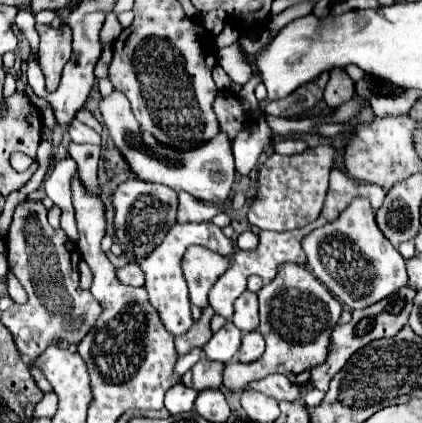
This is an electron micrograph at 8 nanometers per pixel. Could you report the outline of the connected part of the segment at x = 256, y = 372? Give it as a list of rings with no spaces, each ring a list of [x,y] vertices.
[[[279,266],[277,276],[259,290],[259,332],[263,334],[267,348],[255,362],[227,364],[223,372],[223,384],[231,390],[239,390],[253,380],[275,372],[285,374],[297,386],[307,384],[311,368],[321,366],[323,360],[327,360],[331,332],[339,322],[341,310],[343,308],[339,300],[305,266]]]

